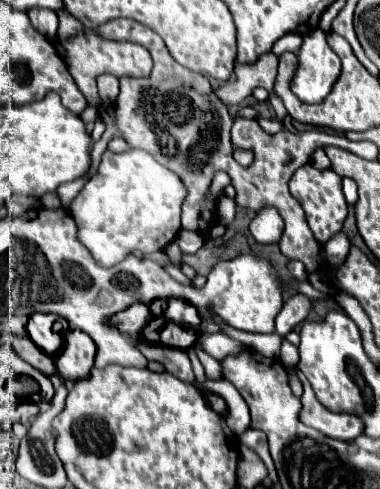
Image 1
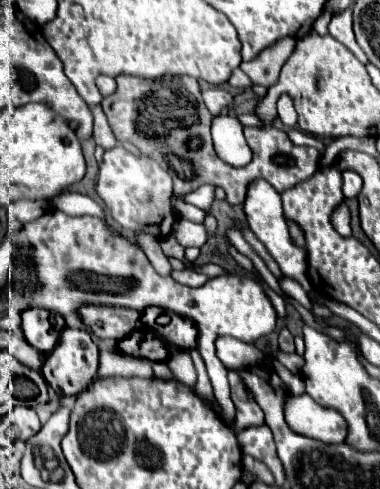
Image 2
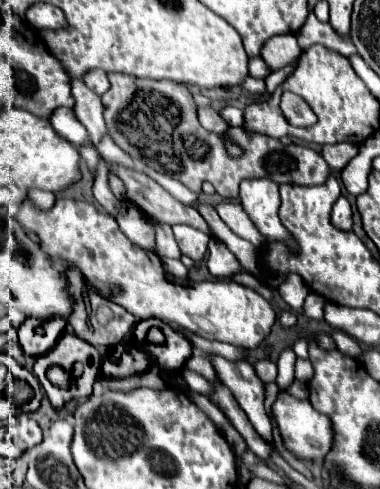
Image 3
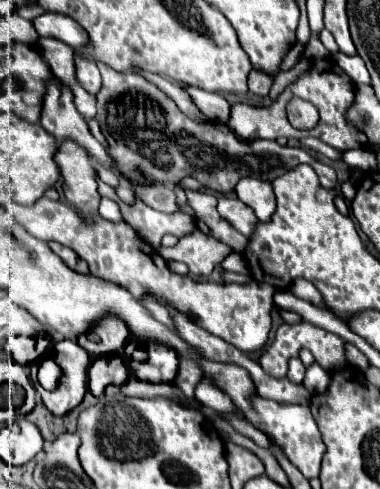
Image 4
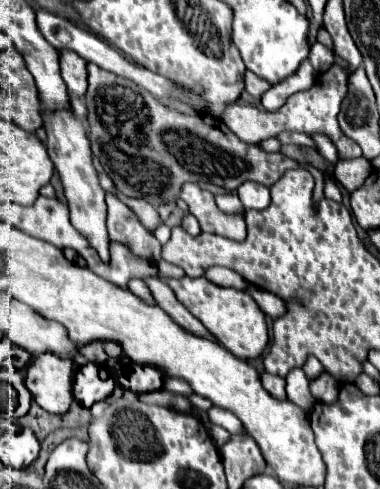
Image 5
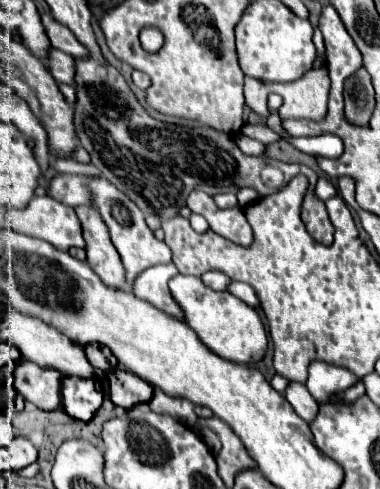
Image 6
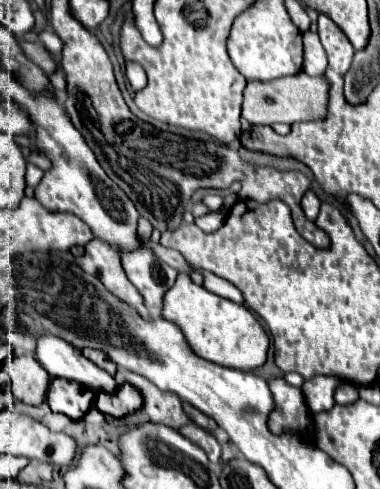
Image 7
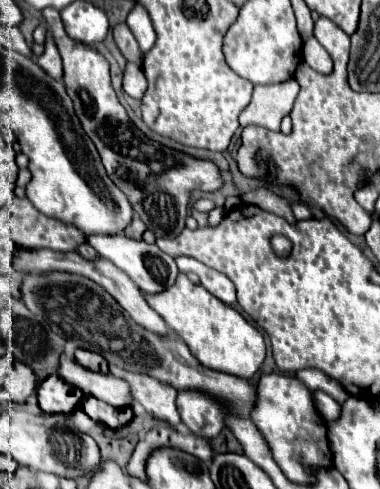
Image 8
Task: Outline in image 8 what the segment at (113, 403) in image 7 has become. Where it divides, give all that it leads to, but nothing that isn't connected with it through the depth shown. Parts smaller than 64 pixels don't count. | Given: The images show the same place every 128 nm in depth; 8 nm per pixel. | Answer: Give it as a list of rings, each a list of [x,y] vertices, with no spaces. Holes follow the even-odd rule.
[[[86,398],[80,406],[84,410],[86,416],[90,416],[92,420],[108,426],[108,428],[122,428],[126,426],[130,420],[132,420],[132,410],[130,408],[124,408],[124,410],[118,410],[118,408],[112,408],[110,404],[104,404],[96,398]]]

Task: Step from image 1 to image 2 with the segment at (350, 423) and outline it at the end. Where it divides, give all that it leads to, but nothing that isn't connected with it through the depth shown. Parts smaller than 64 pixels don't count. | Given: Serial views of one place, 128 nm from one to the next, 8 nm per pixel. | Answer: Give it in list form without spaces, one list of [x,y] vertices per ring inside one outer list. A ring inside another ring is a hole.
[[[288,394],[284,402],[284,416],[292,432],[320,440],[326,444],[340,444],[346,436],[344,418],[336,410],[316,404],[308,394]]]

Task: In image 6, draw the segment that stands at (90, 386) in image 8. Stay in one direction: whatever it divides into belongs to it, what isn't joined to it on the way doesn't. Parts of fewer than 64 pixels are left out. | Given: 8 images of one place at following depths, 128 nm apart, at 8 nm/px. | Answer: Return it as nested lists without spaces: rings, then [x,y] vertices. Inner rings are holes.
[[[10,310],[8,316],[10,316],[10,330],[6,330],[6,340],[22,352],[22,358],[38,364],[40,368],[54,368],[62,376],[76,376],[76,378],[94,378],[96,376],[96,370],[88,362],[84,350],[78,344],[72,344],[72,340],[68,340],[64,334],[56,332],[56,328],[44,324],[42,320],[24,316],[16,310]]]

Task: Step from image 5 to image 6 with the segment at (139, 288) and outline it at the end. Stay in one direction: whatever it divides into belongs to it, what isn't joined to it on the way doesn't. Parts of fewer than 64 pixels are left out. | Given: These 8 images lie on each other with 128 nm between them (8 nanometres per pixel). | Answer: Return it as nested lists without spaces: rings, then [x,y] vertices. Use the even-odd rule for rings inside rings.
[[[58,174],[50,180],[48,196],[66,206],[72,206],[72,208],[86,206],[88,202],[92,202],[98,208],[104,224],[110,230],[112,244],[116,246],[116,250],[124,262],[128,284],[132,284],[136,274],[140,274],[144,268],[148,268],[152,264],[168,264],[172,260],[172,250],[166,246],[166,242],[160,242],[154,238],[152,230],[144,222],[144,214],[140,212],[140,208],[124,192],[120,192],[112,182],[108,182],[104,176]]]

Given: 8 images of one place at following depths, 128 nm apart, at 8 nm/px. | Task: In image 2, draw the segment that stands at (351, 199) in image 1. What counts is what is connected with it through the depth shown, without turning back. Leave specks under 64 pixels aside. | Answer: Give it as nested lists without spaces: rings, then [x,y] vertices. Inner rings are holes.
[[[344,170],[342,174],[342,192],[346,198],[354,198],[358,196],[358,192],[362,190],[363,181],[361,177],[352,170]]]

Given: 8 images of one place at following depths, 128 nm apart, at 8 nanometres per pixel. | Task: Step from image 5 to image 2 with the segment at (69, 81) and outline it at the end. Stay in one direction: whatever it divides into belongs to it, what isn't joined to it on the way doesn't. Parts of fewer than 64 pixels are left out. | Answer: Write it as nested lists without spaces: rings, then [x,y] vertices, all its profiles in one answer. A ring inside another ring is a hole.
[[[98,76],[96,78],[96,86],[102,92],[102,96],[108,96],[108,94],[112,94],[116,90],[116,82],[110,76]]]

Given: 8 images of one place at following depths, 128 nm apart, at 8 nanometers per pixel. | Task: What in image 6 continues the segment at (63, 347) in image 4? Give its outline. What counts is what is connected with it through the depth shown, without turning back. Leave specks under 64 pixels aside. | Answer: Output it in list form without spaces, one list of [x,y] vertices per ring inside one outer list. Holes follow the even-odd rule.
[[[20,360],[14,368],[16,390],[24,396],[24,400],[42,410],[60,408],[60,380],[60,372],[52,368],[36,368],[36,364],[28,360]]]

